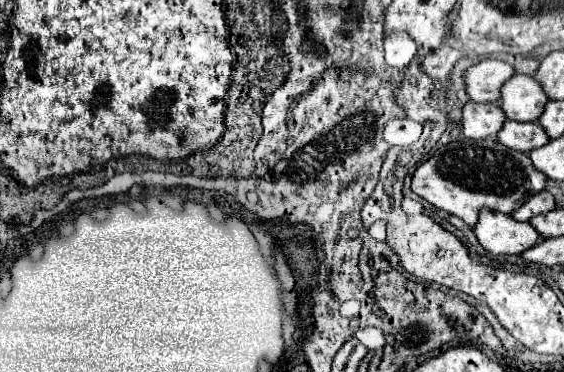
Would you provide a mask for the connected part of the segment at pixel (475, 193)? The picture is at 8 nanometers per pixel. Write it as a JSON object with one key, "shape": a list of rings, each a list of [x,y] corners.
{"shape":[[[461,138],[437,148],[429,156],[429,160],[413,172],[411,188],[419,198],[427,200],[439,210],[461,218],[473,228],[481,208],[489,208],[501,214],[513,214],[515,208],[523,206],[533,194],[545,190],[545,184],[547,176],[535,170],[531,158],[525,152],[515,152],[493,138]]]}

